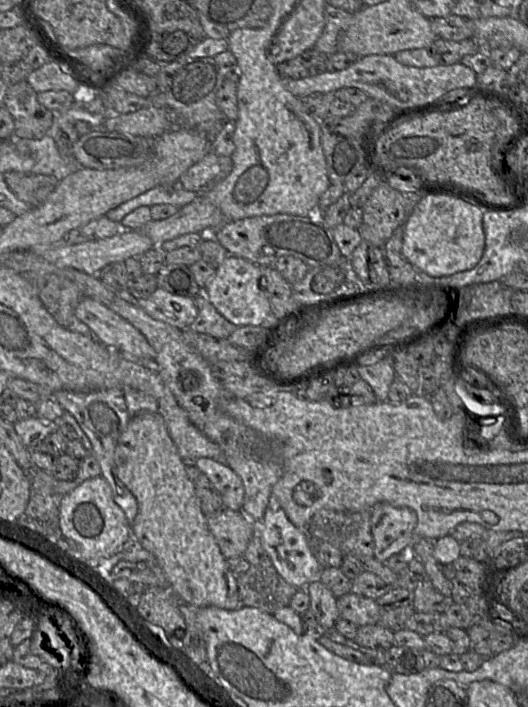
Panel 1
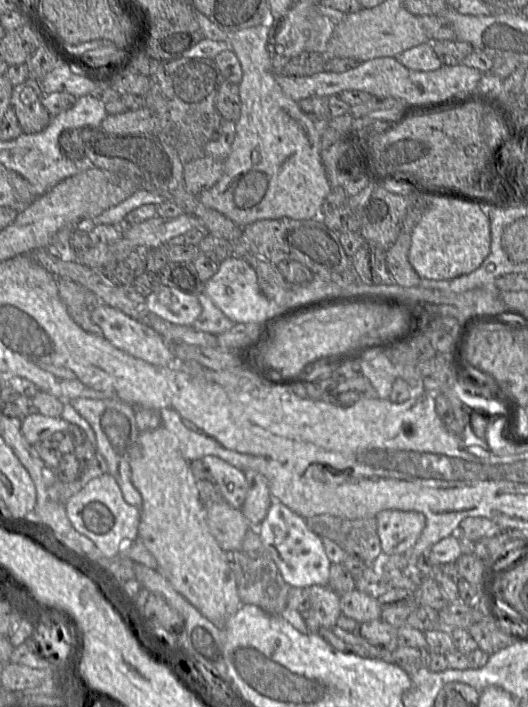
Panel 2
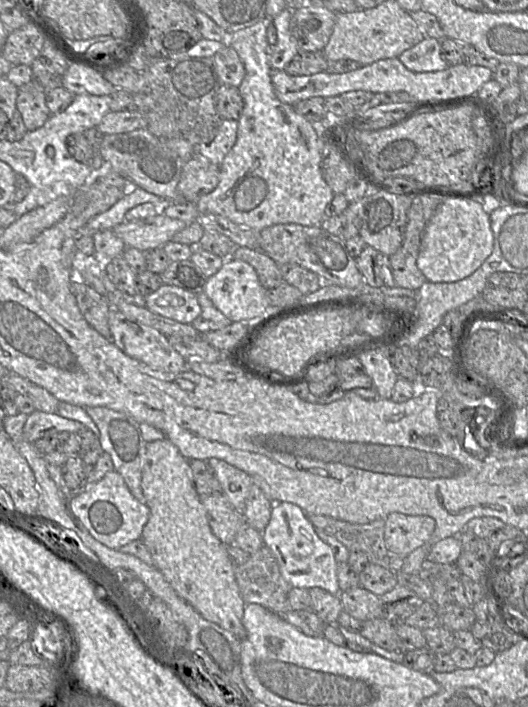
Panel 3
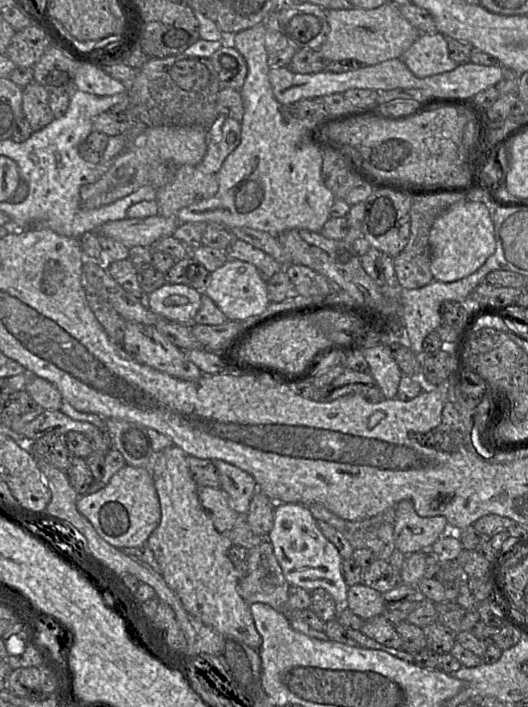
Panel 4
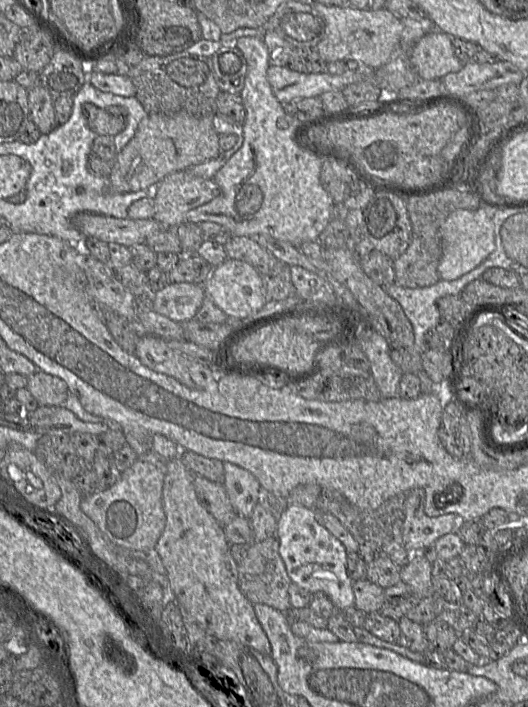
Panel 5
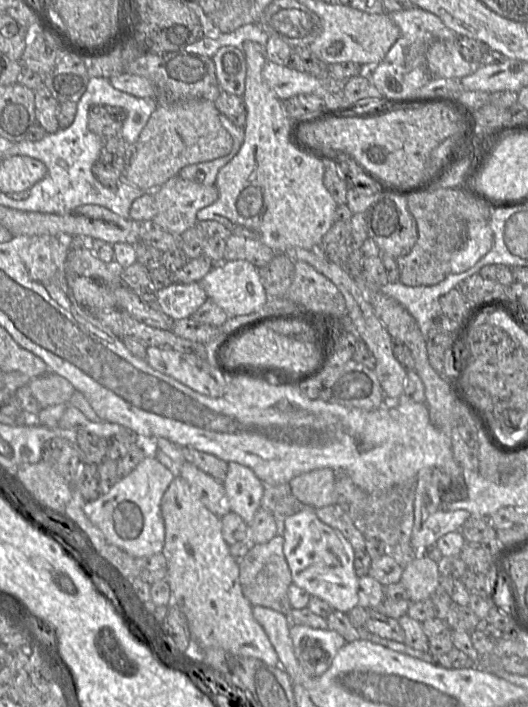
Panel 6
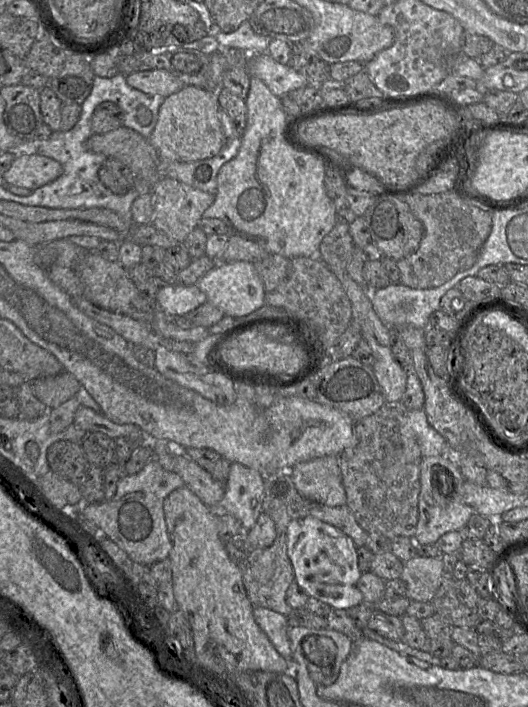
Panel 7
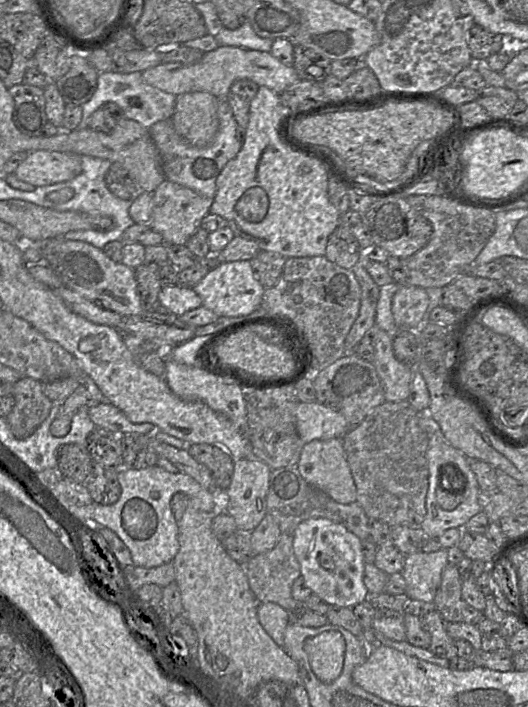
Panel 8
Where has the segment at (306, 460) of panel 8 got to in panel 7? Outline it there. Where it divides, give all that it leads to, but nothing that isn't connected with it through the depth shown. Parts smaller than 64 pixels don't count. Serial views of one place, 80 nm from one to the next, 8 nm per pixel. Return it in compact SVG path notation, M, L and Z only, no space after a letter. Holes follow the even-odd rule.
M324 456L296 464L291 477L297 491L306 499L329 506L346 504L338 456Z

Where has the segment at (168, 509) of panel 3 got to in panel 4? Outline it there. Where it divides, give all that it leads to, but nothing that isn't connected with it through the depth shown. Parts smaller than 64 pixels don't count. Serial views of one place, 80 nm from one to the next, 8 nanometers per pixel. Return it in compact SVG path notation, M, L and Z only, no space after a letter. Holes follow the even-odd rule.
M176 445L154 456L150 469L159 497L161 521L150 534L147 545L160 566L160 574L190 614L218 632L259 650L262 638L249 604L238 592L238 572L228 556L228 538L217 531L203 509L187 456Z

